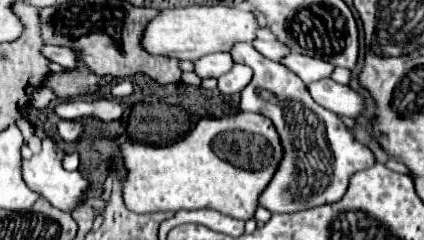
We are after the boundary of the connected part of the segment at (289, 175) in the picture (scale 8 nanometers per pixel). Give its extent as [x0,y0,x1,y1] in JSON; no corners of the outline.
[230,43,376,213]

